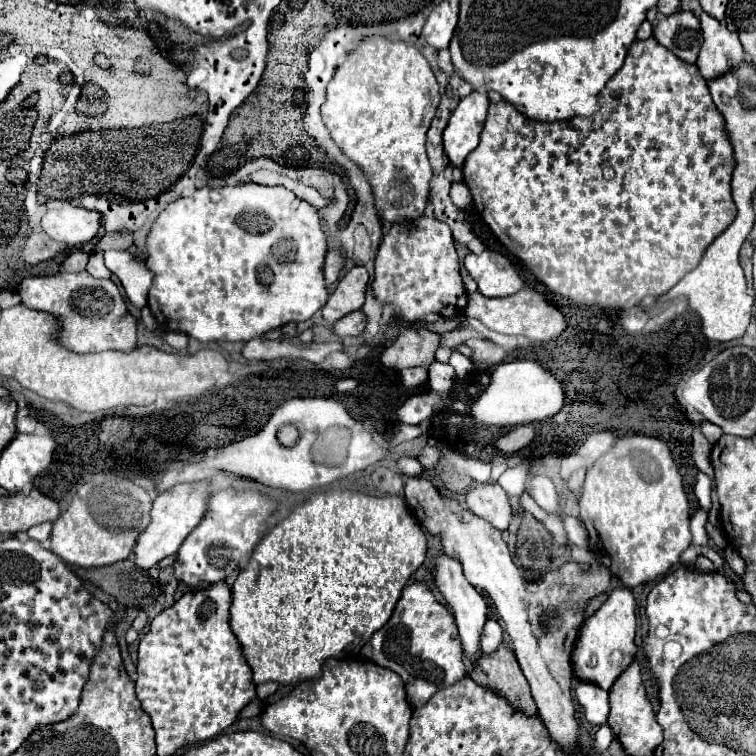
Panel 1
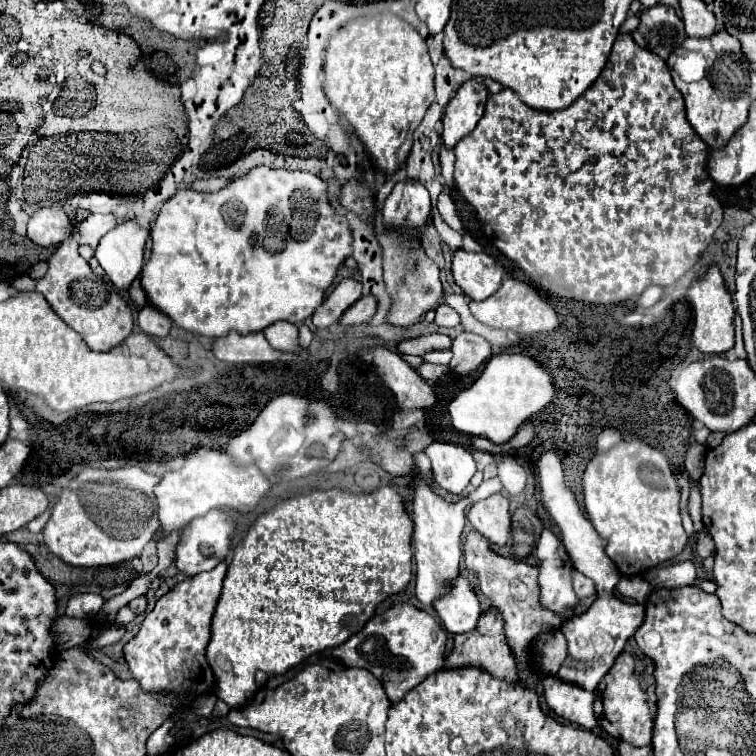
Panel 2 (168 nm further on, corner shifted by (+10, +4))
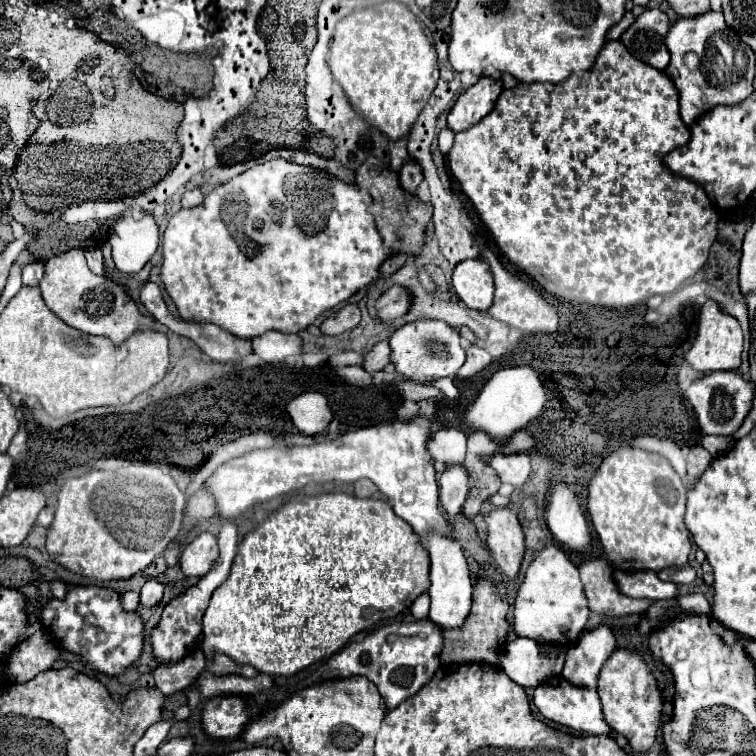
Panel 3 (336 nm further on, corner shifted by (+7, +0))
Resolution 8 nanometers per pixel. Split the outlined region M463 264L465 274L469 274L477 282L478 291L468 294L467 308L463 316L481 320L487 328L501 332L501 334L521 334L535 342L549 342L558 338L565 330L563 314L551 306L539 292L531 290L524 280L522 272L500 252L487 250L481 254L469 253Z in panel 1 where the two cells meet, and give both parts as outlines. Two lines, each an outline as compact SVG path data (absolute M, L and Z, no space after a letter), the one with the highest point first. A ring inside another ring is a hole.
M485 249L481 254L469 253L466 256L463 261L465 274L468 273L477 282L478 291L482 296L493 298L511 296L528 285L522 272L518 271L512 262L498 251Z
M528 285L516 294L498 298L482 296L479 291L468 294L467 308L464 309L463 316L477 318L495 332L521 334L535 342L549 342L553 338L558 338L566 328L563 314Z

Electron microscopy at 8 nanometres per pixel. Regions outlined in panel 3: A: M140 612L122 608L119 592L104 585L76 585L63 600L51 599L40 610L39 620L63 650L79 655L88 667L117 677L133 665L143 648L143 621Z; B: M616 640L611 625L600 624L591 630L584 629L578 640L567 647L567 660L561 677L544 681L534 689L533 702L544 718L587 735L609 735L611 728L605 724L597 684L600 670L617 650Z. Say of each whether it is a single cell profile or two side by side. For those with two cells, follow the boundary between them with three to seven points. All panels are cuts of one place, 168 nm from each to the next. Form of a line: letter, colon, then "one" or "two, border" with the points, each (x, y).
A: one
B: two, border (561, 677), (577, 686), (596, 689)

